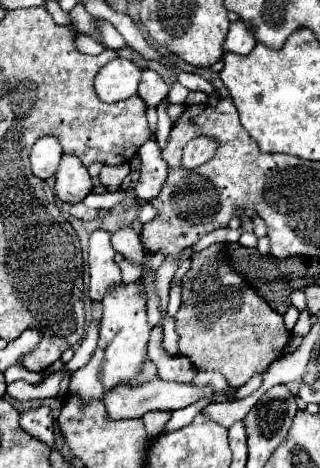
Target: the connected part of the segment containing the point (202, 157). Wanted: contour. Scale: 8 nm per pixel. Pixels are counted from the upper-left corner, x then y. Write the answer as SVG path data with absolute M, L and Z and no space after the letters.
M200 136L189 143L184 148L182 165L186 169L195 169L203 163L207 163L211 157L215 157L217 143L211 137Z

